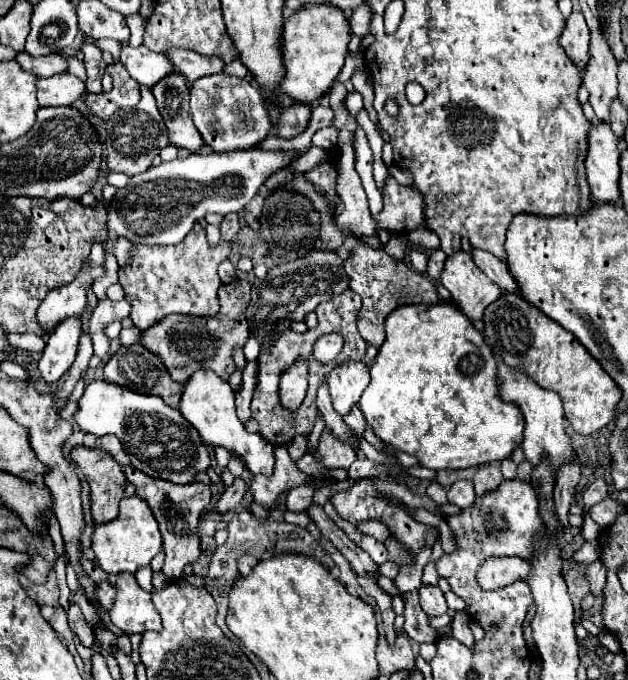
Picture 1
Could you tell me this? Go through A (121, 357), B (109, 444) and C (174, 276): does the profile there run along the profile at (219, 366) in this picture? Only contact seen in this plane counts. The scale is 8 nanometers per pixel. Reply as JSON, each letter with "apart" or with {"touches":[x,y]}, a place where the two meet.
{"A":{"touches":[161,361]},"B":"apart","C":{"touches":[190,315]}}

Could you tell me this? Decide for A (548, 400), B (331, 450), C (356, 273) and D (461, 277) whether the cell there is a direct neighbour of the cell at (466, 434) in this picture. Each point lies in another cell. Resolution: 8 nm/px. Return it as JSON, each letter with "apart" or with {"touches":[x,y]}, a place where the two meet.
{"A":{"touches":[509,402]},"B":"apart","C":{"touches":[396,308]},"D":{"touches":[463,313]}}

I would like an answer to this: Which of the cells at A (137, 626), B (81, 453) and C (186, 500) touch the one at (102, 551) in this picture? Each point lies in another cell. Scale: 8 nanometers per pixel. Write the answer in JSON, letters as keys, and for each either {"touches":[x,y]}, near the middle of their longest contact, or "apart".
{"A":{"touches":[123,571]},"B":{"touches":[116,517]},"C":{"touches":[154,518]}}

